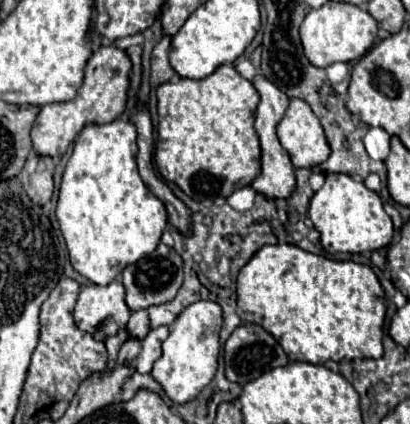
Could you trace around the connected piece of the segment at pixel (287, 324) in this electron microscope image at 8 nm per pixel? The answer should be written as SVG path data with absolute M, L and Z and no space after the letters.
M289 243L265 245L241 267L241 271L237 275L237 315L241 317L243 323L255 323L255 325L261 325L265 331L269 331L281 343L283 351L287 353L287 357L291 361L307 361L307 363L321 363L323 365L329 359L339 363L341 359L349 359L349 361L351 359L365 359L365 357L377 359L383 355L381 337L383 337L383 321L385 321L385 293L383 293L383 287L379 285L379 279L375 277L373 269L367 265L353 263L353 261L333 261L333 259L327 259L323 255L303 251L297 245L289 245Z

